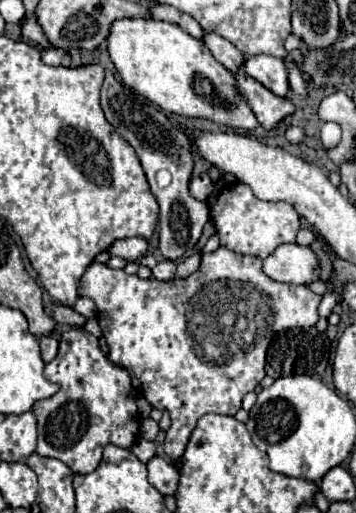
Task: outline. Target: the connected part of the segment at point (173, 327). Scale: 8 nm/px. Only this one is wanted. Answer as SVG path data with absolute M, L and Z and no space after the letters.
M218 247L216 251L212 253L206 253L202 255L202 263L200 263L200 269L196 273L192 273L190 277L186 279L172 279L172 281L154 281L152 277L148 281L140 279L138 275L128 275L124 269L110 269L108 265L100 265L100 263L92 263L86 273L82 275L80 279L80 287L78 287L78 295L80 297L88 297L96 303L96 319L102 327L102 333L106 337L106 343L108 343L108 357L112 363L120 365L120 367L130 367L134 371L134 375L142 381L142 391L144 391L144 397L148 399L148 403L156 409L168 409L170 417L172 417L172 427L168 429L166 433L166 443L164 443L164 451L168 457L172 457L174 465L180 469L182 463L180 463L180 457L182 453L186 451L186 445L188 445L188 439L198 423L198 419L206 413L226 413L226 415L236 415L236 411L242 407L242 399L248 391L254 391L256 385L260 385L260 381L264 379L266 371L264 371L264 365L266 365L266 351L274 339L274 335L278 331L284 331L284 329L292 329L292 327L302 327L302 329L308 329L308 327L314 327L318 323L318 305L320 305L320 295L312 293L310 289L302 287L302 285L290 285L290 283L278 283L278 281L272 281L270 277L266 277L262 273L262 267L260 267L260 259L258 257L252 257L252 255L240 255L240 253L234 253L226 247Z

